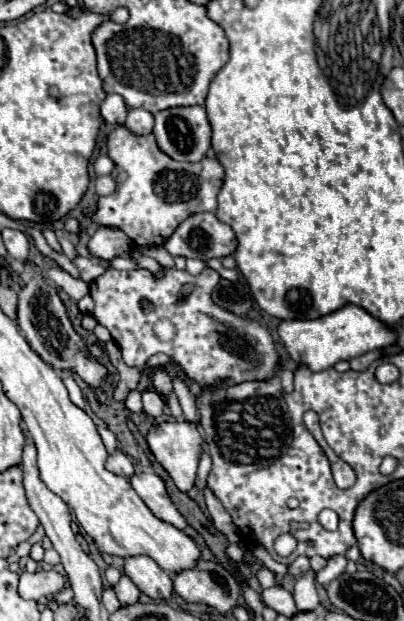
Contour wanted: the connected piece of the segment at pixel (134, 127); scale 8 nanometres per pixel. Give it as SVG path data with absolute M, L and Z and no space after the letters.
M133 108L127 114L125 126L133 132L133 134L151 134L153 130L153 114L143 110L143 108Z

